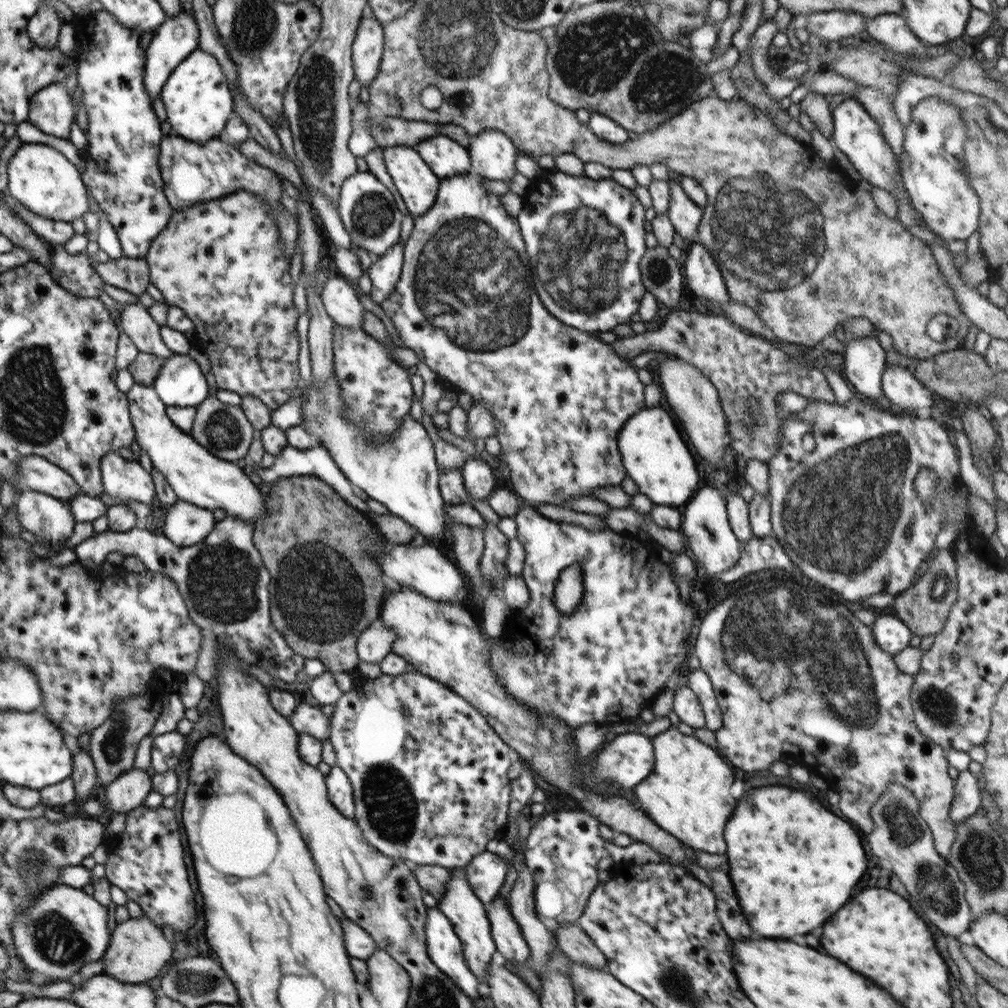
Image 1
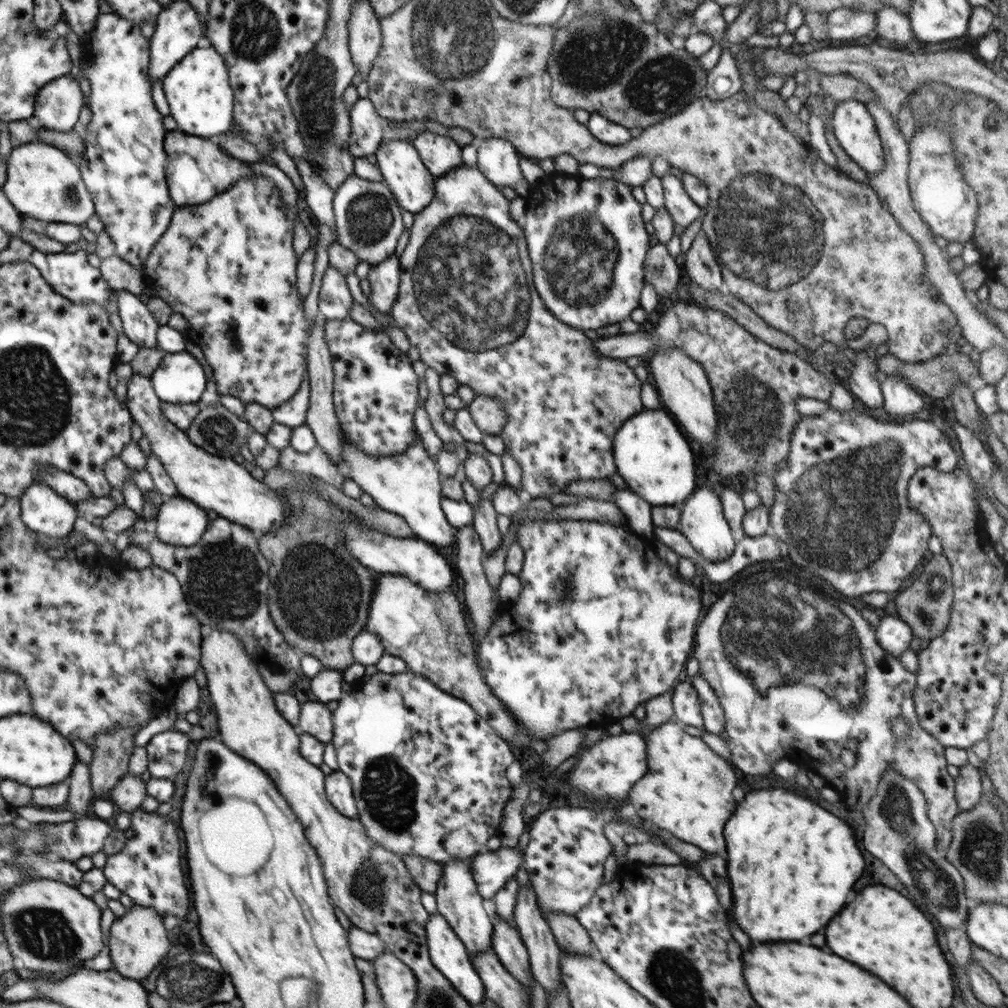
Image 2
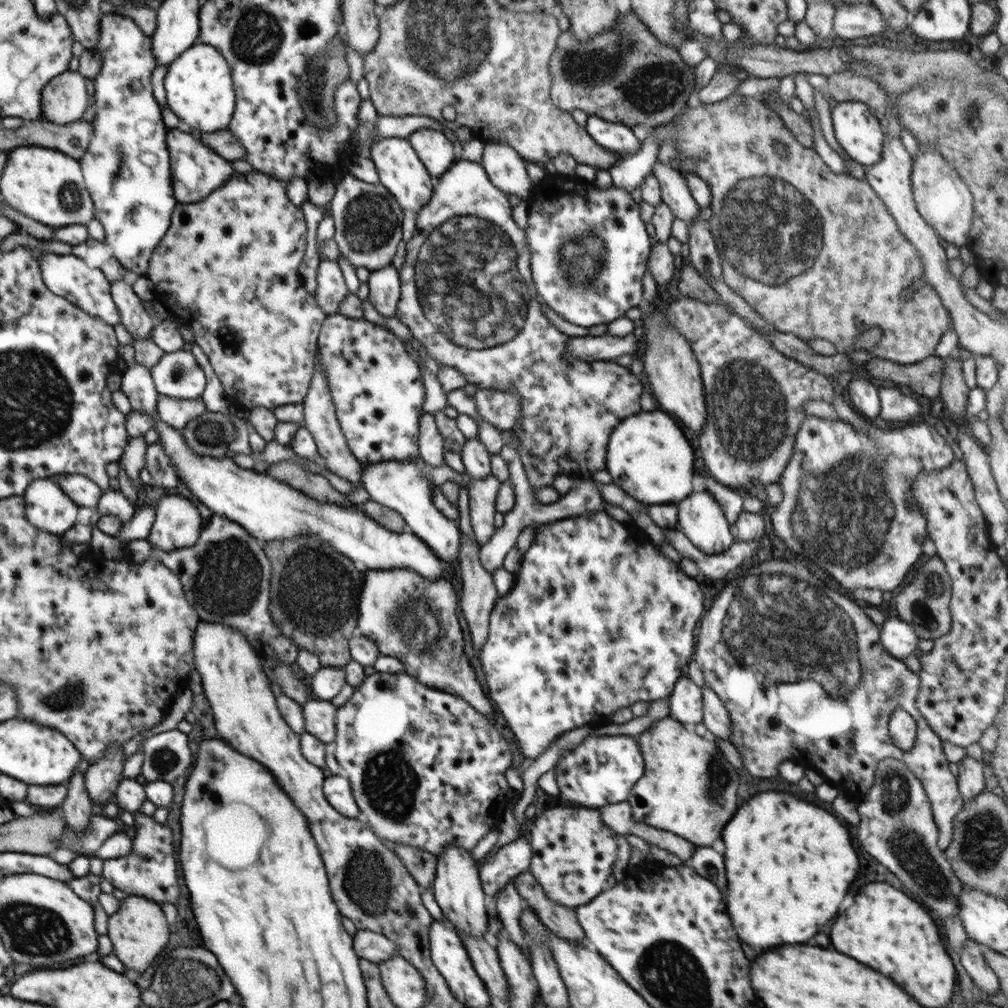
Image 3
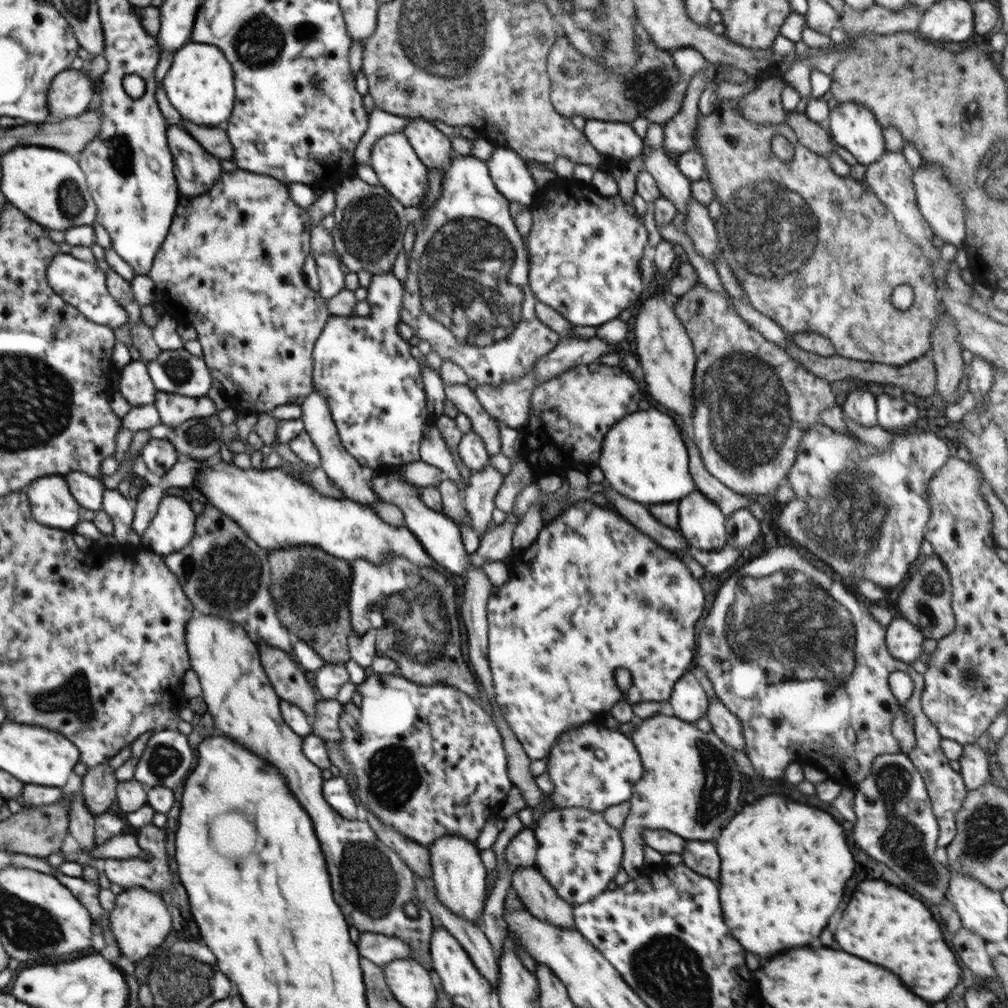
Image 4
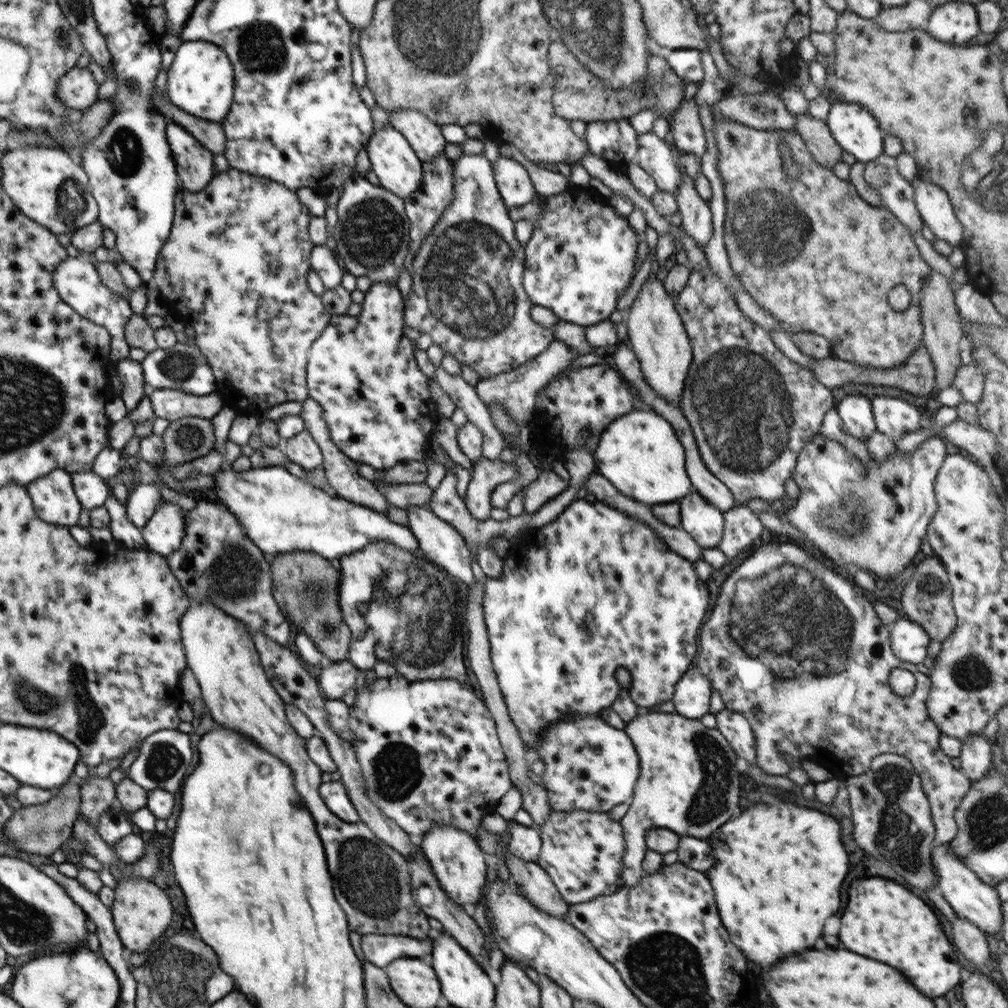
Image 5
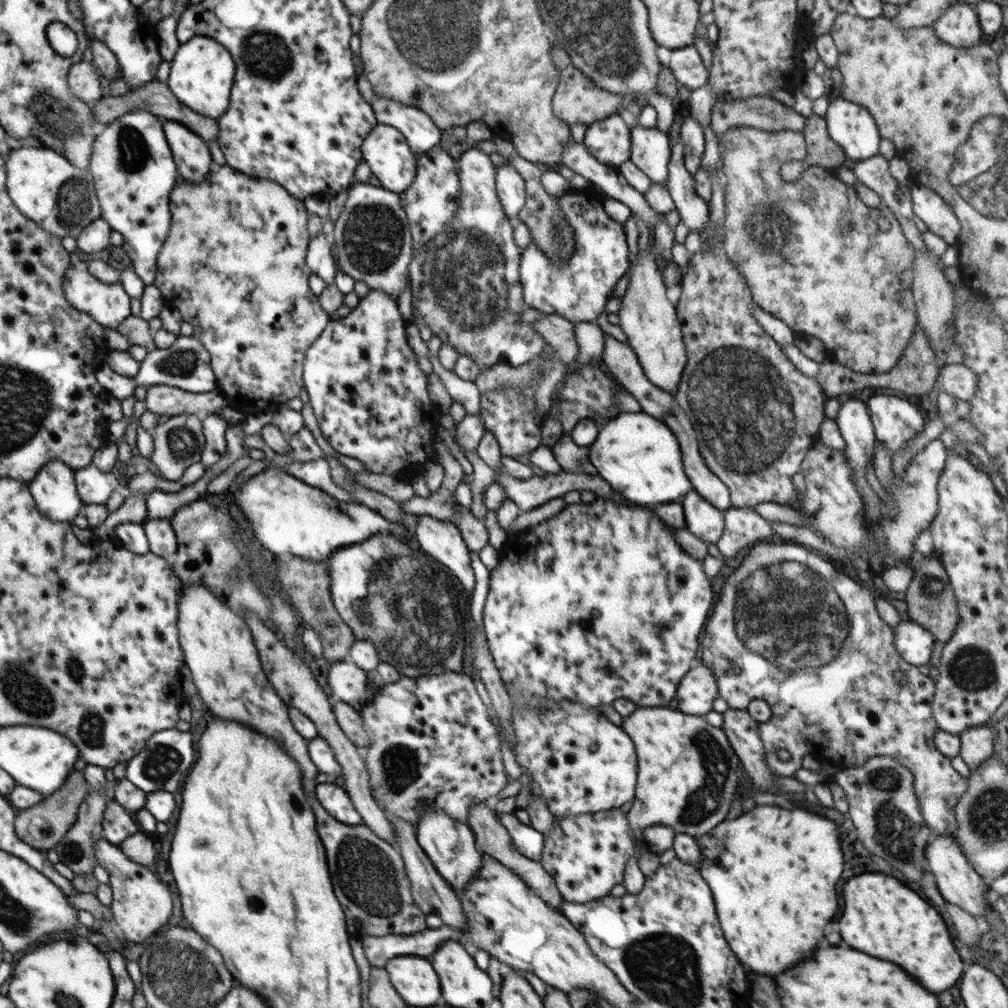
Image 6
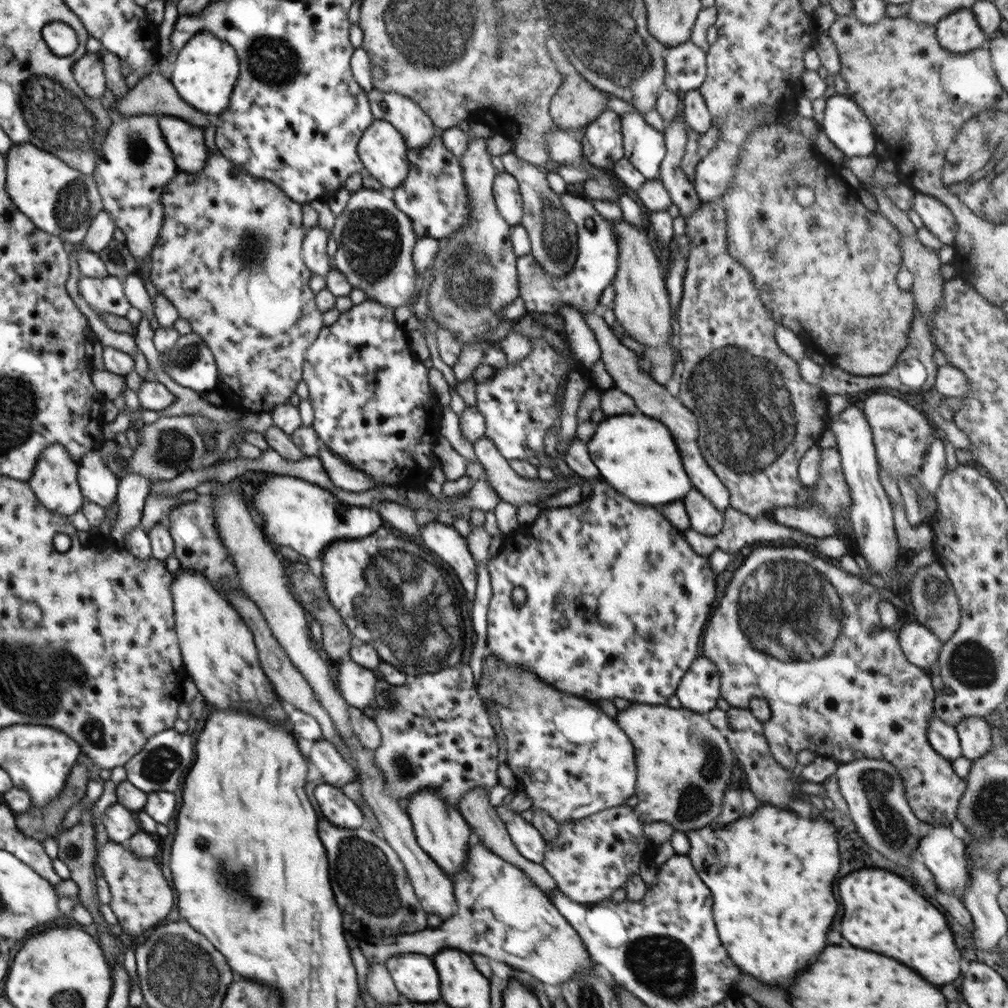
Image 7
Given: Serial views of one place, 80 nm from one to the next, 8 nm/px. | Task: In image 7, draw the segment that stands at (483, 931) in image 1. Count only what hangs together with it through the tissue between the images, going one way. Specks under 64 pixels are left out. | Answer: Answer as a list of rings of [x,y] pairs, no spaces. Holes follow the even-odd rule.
[[[423,788],[408,800],[406,812],[412,821],[420,848],[423,848],[447,876],[452,878],[467,862],[472,833],[471,826],[460,815],[459,808],[452,807],[446,800],[442,800],[433,788]]]

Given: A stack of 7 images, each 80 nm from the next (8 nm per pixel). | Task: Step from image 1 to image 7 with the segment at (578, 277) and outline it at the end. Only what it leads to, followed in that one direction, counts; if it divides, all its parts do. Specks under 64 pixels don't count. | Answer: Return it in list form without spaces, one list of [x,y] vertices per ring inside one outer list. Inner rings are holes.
[[[566,192],[560,195],[560,206],[565,208],[569,219],[577,227],[578,251],[574,268],[571,273],[566,274],[566,278],[558,280],[544,273],[531,252],[519,256],[516,261],[519,296],[522,297],[528,312],[554,314],[562,308],[561,305],[570,305],[581,314],[596,312],[599,309],[600,295],[616,277],[619,258],[617,238],[613,235],[611,222],[593,207],[591,199],[576,198],[576,195],[570,196]]]

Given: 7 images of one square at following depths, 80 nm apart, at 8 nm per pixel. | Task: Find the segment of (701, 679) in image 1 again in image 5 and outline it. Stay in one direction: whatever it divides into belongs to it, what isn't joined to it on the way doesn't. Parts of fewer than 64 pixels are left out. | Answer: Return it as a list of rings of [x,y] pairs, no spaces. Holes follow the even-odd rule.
[[[726,708],[713,715],[716,717],[716,728],[726,738],[736,755],[748,764],[756,764],[756,742],[746,717]]]

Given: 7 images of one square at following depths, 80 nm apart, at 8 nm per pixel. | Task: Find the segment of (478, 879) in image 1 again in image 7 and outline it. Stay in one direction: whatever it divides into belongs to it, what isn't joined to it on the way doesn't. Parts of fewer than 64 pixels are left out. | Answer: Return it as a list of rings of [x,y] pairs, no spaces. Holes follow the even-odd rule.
[[[506,807],[496,808],[498,817],[505,824],[517,851],[525,859],[531,860],[536,864],[543,861],[547,842],[541,832],[523,820],[520,814],[507,810]]]

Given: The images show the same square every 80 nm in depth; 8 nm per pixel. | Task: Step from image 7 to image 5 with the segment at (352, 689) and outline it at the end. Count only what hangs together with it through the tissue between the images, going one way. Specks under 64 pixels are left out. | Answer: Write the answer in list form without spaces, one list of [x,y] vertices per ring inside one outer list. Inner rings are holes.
[[[349,660],[321,665],[320,690],[326,699],[341,700],[346,690],[355,687],[358,668]]]

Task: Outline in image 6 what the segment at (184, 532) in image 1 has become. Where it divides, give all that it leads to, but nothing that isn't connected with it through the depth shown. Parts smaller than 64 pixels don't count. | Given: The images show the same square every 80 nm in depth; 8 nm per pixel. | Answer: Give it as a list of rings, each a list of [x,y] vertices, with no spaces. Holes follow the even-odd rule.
[[[155,518],[142,524],[147,536],[150,552],[161,557],[177,553],[177,538],[169,518]]]

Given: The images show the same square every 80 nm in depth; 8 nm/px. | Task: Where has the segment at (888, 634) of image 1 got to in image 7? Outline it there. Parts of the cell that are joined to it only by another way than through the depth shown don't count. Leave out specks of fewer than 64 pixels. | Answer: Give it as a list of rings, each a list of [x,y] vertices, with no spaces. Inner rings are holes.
[[[903,623],[897,628],[897,639],[904,656],[916,667],[930,668],[938,662],[939,638],[920,623]]]

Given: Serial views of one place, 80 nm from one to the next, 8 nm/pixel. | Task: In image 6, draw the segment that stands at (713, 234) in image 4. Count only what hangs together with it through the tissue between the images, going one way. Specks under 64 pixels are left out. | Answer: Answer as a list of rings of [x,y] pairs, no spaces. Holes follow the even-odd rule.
[[[678,140],[671,146],[667,189],[675,202],[681,220],[689,228],[692,240],[705,230],[710,211],[708,202],[698,196],[693,174],[684,162],[683,144]]]

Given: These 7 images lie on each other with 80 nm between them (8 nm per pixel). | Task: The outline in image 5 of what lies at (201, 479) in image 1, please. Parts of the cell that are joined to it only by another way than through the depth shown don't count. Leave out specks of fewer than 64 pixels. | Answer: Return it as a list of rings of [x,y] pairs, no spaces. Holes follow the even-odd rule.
[[[121,358],[117,361],[116,373],[123,382],[121,398],[126,404],[128,413],[138,407],[138,404],[146,397],[150,389],[145,384],[144,371],[141,362],[134,361],[130,358]],[[272,465],[262,469],[251,468],[248,471],[237,472],[231,468],[219,470],[213,474],[212,492],[216,494],[218,504],[234,515],[249,540],[267,556],[291,553],[292,551],[317,552],[331,561],[348,556],[353,552],[364,550],[368,545],[378,541],[388,541],[411,554],[417,552],[419,546],[412,531],[401,524],[396,524],[386,518],[385,514],[354,504],[342,497],[328,494],[326,491],[312,486],[306,479],[292,475],[280,465]]]

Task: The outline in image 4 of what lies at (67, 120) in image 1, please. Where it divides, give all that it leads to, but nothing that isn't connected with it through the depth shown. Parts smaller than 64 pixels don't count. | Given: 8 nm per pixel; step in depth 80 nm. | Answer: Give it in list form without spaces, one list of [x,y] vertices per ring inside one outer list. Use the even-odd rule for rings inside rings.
[[[69,69],[51,80],[47,92],[47,107],[53,121],[73,119],[88,111],[97,85],[82,70]]]

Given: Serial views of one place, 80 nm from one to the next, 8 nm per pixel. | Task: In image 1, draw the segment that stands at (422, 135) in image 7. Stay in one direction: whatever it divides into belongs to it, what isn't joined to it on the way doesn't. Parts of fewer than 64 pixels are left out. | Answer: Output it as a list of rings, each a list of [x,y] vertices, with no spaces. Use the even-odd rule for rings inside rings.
[[[436,134],[419,142],[415,149],[430,170],[440,179],[471,171],[471,160],[467,147],[455,140]]]

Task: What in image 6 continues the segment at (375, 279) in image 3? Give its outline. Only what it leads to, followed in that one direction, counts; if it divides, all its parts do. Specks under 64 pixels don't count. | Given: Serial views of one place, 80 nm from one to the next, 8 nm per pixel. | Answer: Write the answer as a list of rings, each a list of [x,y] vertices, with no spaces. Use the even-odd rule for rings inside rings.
[[[371,290],[365,298],[360,300],[358,306],[352,309],[350,314],[330,320],[330,323],[324,328],[324,331],[322,331],[317,341],[306,351],[303,366],[303,388],[308,394],[309,403],[312,405],[312,409],[314,409],[314,415],[328,444],[330,444],[336,452],[340,452],[340,454],[348,456],[348,458],[361,460],[365,463],[370,473],[393,477],[398,476],[398,474],[400,474],[402,470],[406,470],[408,466],[412,468],[414,464],[424,464],[424,462],[428,460],[430,454],[426,454],[426,448],[428,448],[430,444],[434,444],[438,422],[442,422],[442,414],[430,414],[432,408],[434,408],[434,404],[432,404],[432,400],[428,398],[429,392],[428,389],[426,389],[428,388],[427,374],[418,367],[415,352],[408,344],[405,330],[406,324],[408,323],[400,315],[398,304],[394,298],[384,295],[382,292]]]

